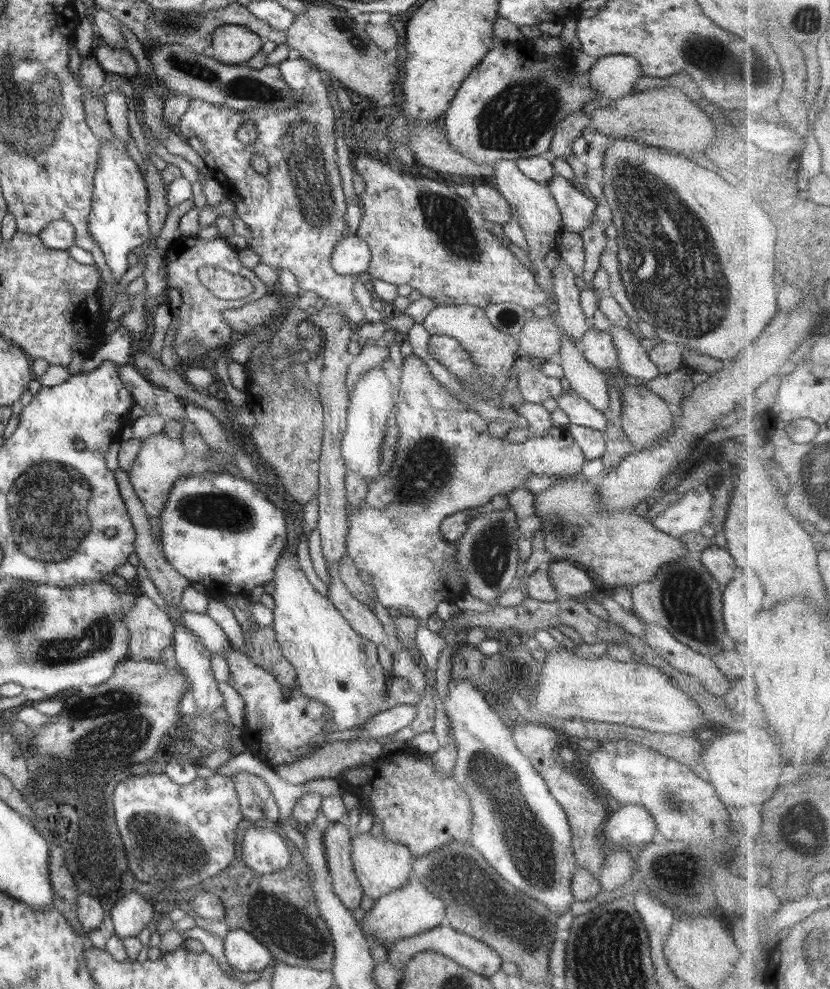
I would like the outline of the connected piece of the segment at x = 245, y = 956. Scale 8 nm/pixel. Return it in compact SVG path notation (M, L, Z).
M230 927L223 941L226 960L236 973L262 971L272 962L270 949L242 927Z

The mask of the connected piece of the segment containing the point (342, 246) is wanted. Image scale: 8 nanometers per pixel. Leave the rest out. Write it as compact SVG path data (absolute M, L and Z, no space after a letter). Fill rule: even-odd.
M354 234L344 237L330 255L330 266L338 274L357 276L367 272L371 259L370 249L363 238Z

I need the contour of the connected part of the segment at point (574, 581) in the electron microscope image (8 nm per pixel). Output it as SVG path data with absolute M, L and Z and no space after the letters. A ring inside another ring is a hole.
M552 560L545 565L545 569L548 570L551 583L560 597L572 599L580 594L588 594L588 592L596 593L596 586L588 573L567 561Z

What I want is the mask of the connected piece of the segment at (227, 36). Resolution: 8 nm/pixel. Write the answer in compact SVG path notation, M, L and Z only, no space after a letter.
M226 24L216 28L212 34L212 58L228 65L248 64L264 44L258 34L236 24Z

